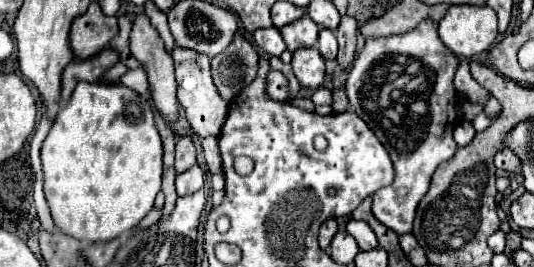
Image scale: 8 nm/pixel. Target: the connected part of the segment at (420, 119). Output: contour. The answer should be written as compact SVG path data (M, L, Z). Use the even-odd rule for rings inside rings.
M424 19L418 27L402 35L366 39L364 49L358 53L346 75L346 95L350 107L368 123L386 147L396 171L392 185L374 193L372 213L382 225L398 235L412 233L416 207L430 187L432 173L458 149L452 139L452 125L460 121L454 95L454 73L458 63L460 59L442 45L438 37L438 23ZM390 73L408 75L410 83L402 85L392 81L386 87L386 75Z

